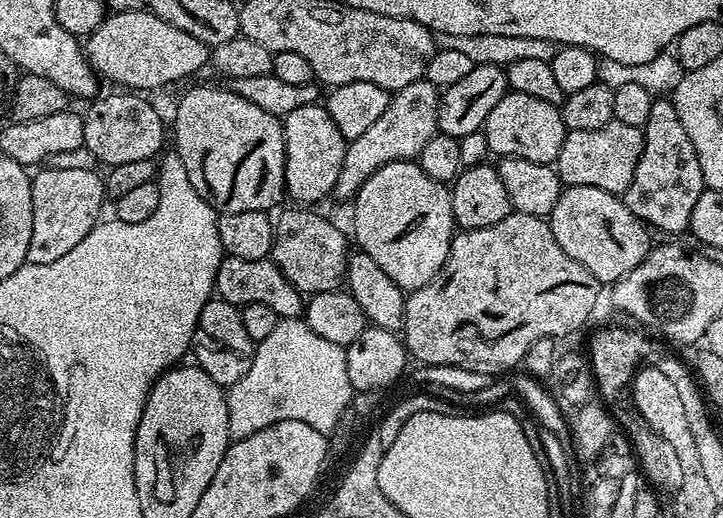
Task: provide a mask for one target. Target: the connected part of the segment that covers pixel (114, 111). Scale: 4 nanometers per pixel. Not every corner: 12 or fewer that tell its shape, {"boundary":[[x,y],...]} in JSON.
{"boundary":[[116,90],[83,109],[84,147],[101,165],[161,155],[164,120]]}

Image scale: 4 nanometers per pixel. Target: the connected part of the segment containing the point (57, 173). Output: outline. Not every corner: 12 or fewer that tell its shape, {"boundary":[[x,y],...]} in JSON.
{"boundary":[[96,170],[31,177],[27,263],[62,258],[101,219]]}

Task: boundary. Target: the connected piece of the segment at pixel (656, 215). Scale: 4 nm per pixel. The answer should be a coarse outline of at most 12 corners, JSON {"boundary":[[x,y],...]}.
{"boundary":[[653,99],[622,199],[649,229],[689,231],[706,185],[671,99]]}

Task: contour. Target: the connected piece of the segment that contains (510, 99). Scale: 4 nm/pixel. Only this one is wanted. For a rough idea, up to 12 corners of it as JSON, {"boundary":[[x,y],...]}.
{"boundary":[[509,90],[482,131],[489,153],[552,164],[557,105]]}

